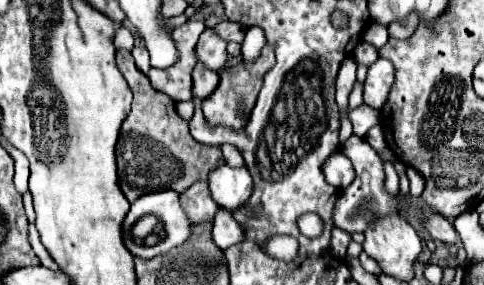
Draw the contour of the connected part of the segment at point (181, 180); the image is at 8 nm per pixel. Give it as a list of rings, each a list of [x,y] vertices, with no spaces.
[[[118,50],[116,64],[134,94],[132,110],[122,124],[120,138],[116,144],[118,178],[124,196],[134,202],[136,198],[150,192],[184,192],[186,188],[190,188],[190,184],[198,180],[208,180],[210,170],[224,164],[220,148],[196,142],[190,136],[188,122],[176,112],[176,102],[168,94],[162,94],[152,88],[148,78],[134,66],[134,58],[130,52]]]

